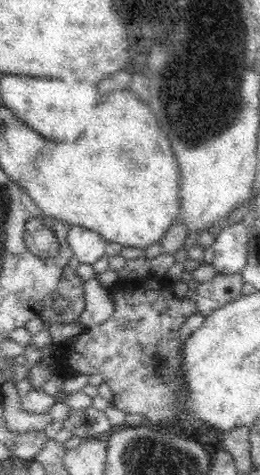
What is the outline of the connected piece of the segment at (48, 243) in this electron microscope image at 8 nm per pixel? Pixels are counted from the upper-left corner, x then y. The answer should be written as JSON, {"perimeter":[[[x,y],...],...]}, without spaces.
{"perimeter":[[[32,219],[26,227],[25,245],[36,257],[48,260],[58,257],[60,245],[54,231],[40,219]]]}

